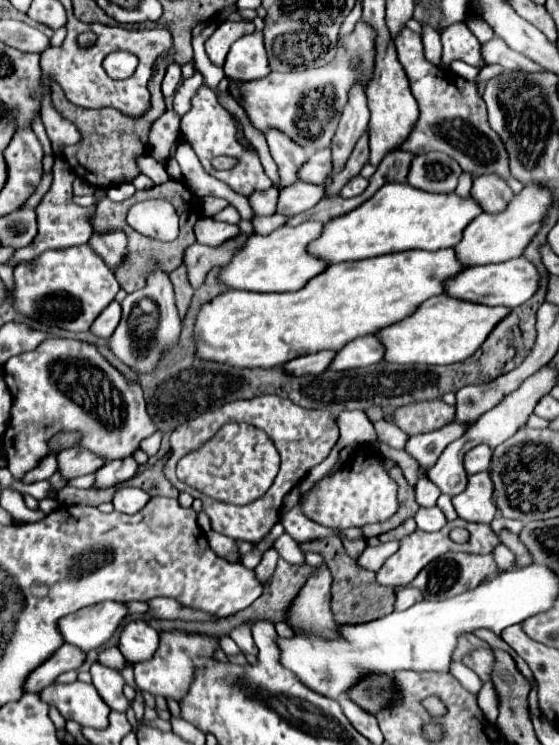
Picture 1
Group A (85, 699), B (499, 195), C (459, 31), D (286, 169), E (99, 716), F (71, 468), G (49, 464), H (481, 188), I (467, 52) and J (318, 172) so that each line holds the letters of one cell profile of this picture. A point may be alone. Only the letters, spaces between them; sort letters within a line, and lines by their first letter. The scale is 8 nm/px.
A E
B H
C I
D
F
G
J

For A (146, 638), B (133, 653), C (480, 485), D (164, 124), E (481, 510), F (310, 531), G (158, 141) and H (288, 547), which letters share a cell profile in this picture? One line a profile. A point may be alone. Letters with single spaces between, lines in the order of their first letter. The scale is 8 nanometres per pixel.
A B
C E
D G
F
H

